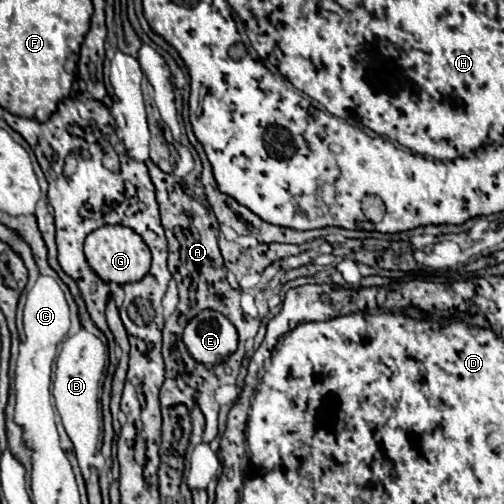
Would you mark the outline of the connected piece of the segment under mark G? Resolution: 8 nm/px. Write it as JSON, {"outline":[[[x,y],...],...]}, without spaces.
{"outline":[[[116,224],[116,226],[102,226],[102,228],[94,230],[92,234],[88,234],[86,242],[84,242],[84,254],[86,254],[86,260],[88,260],[90,268],[102,280],[118,282],[118,284],[140,280],[148,272],[150,262],[152,262],[150,248],[144,244],[142,236],[132,232],[132,228],[124,228],[120,224]]]}

